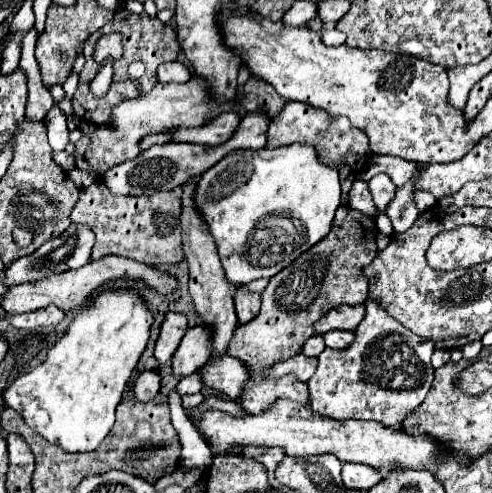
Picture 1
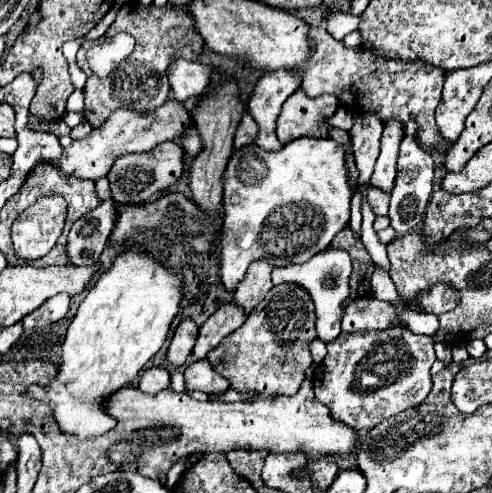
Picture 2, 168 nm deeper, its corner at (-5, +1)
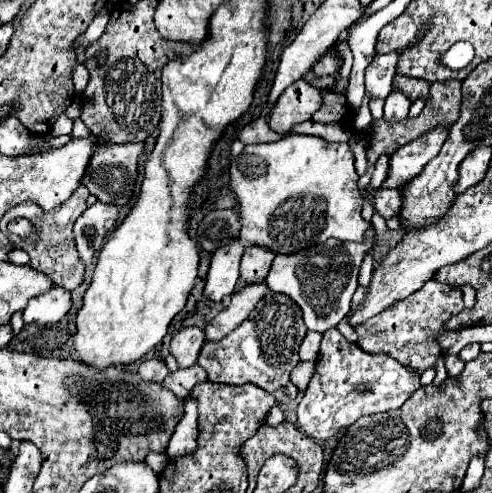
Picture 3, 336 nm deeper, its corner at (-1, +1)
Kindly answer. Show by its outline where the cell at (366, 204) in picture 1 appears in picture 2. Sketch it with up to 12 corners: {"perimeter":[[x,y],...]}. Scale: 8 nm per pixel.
{"perimeter":[[368,188],[368,202],[376,216],[388,216],[390,194]]}

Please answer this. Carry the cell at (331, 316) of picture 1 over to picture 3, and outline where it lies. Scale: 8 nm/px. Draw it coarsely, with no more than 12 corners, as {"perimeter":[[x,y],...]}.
{"perimeter":[[428,280],[356,326],[358,346],[424,372],[462,290]]}

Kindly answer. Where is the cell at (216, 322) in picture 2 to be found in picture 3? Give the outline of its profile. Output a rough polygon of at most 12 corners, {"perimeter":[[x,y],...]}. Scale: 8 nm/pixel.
{"perimeter":[[266,284],[244,286],[208,322],[206,342],[222,340],[254,310]]}

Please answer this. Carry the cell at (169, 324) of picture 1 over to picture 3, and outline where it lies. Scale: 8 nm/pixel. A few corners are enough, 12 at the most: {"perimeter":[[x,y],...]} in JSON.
{"perimeter":[[182,328],[170,342],[180,368],[196,364],[204,332]]}

